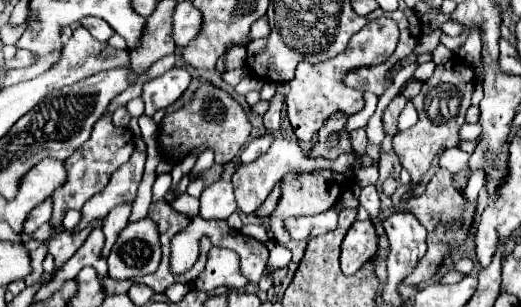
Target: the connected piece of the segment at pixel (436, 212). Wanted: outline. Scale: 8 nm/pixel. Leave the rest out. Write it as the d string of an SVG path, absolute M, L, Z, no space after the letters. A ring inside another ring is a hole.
M440 168L434 174L434 178L428 182L428 190L416 196L416 202L412 202L412 210L416 210L416 218L420 218L420 224L428 230L428 240L426 240L428 252L416 264L416 270L404 280L406 286L418 286L422 282L434 280L438 274L438 268L444 264L444 256L466 242L466 236L474 222L476 202L468 202L464 192L454 186L454 174L446 168Z

